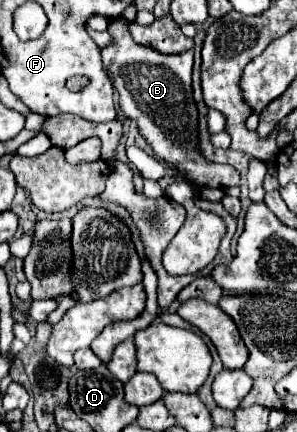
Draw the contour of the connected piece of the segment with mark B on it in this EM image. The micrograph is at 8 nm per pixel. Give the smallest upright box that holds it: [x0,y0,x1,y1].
[102,19,240,189]

